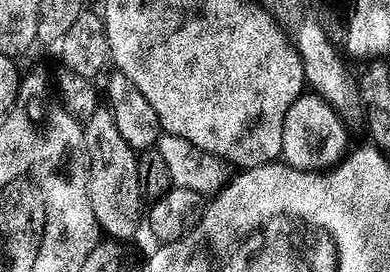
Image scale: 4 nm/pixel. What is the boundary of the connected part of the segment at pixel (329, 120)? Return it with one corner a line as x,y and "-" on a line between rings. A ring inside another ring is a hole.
312,91
302,93
300,97
295,99
295,103
291,103
291,107
287,107
287,119
283,119
281,157
284,164
296,169
312,169
314,171
332,169
347,153
345,144
348,143
349,137
345,134
345,129
347,129
346,122
341,120
340,115
325,100

